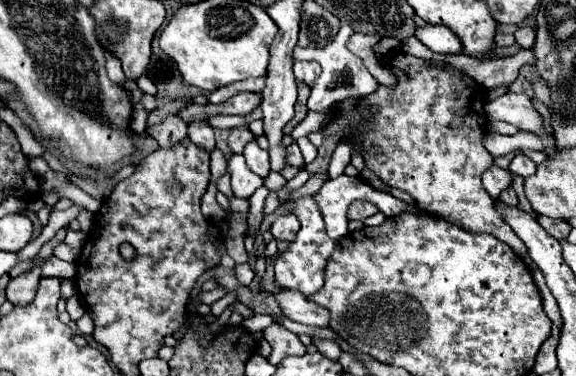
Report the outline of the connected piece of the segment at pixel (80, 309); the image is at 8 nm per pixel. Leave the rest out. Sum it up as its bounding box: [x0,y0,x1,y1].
[66,296,86,321]

